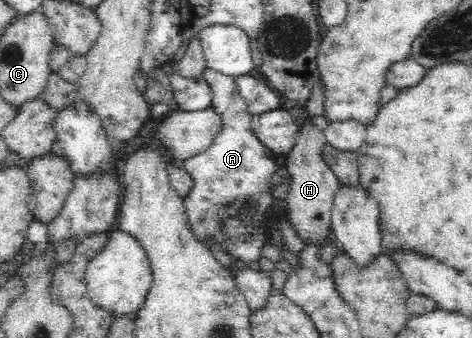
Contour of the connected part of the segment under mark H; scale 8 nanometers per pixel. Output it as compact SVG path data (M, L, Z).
M309 116L301 121L302 124L298 123L295 145L286 158L285 168L290 180L285 209L288 210L288 218L299 238L305 244L313 242L323 247L330 241L327 236L331 232L331 208L340 181L323 156L323 148L327 145L325 134L312 124Z

